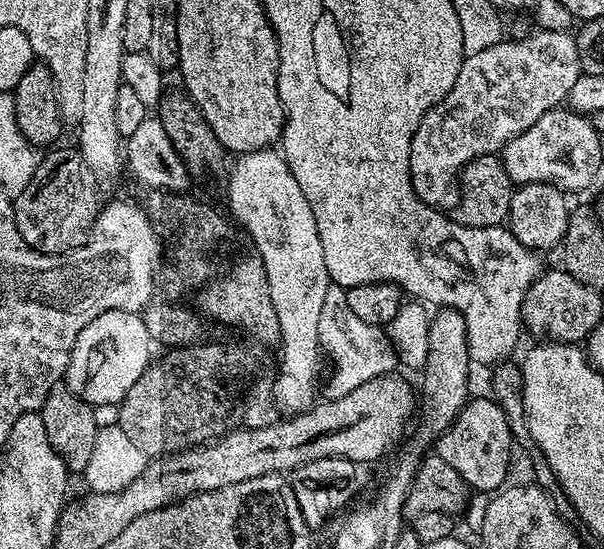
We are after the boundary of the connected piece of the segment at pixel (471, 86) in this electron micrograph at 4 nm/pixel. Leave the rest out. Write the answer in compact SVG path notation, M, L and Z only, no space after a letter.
M535 30L522 38L488 44L486 48L472 53L472 56L470 53L464 59L457 82L453 82L453 90L449 90L440 104L435 104L424 114L411 143L409 170L413 190L424 203L443 210L458 203L459 173L468 162L498 153L517 134L529 130L529 126L533 126L541 114L550 108L560 107L573 90L573 82L577 82L581 74L579 51L575 36L570 31Z

